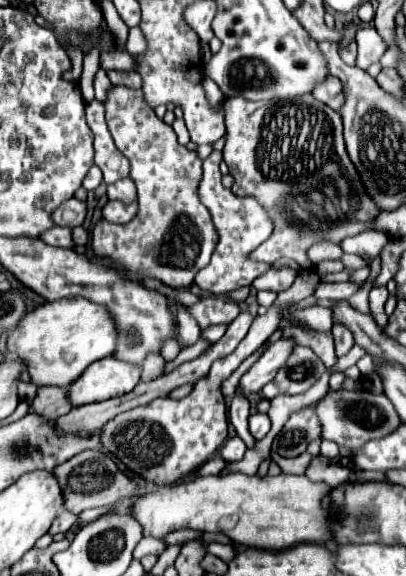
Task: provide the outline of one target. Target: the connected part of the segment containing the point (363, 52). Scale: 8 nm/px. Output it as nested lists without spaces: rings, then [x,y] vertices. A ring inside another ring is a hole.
[[[362,24],[356,32],[356,44],[358,44],[358,58],[356,66],[366,70],[370,64],[378,62],[380,56],[386,52],[386,44],[370,24]]]

